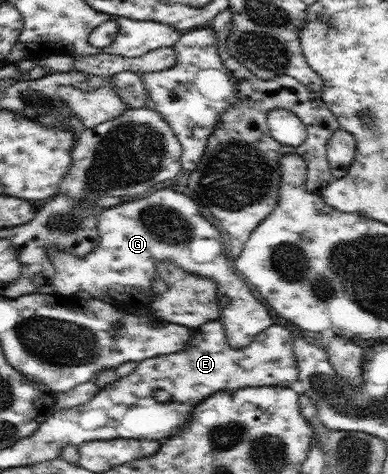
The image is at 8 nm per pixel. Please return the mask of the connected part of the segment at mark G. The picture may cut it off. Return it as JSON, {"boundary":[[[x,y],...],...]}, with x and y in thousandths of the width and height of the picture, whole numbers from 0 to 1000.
{"boundary":[[[412,399],[397,403],[387,416],[369,414],[371,420],[343,420],[335,426],[265,441],[247,454],[253,464],[253,498],[258,513],[237,534],[222,542],[196,542],[175,538],[165,530],[149,530],[144,517],[129,521],[129,549],[144,565],[144,580],[134,589],[134,601],[149,620],[186,624],[198,614],[222,614],[240,629],[260,631],[304,652],[379,652],[397,635],[397,589],[407,580],[407,563],[418,555],[448,555],[454,563],[546,589],[562,601],[562,643],[567,643],[567,675],[580,690],[590,728],[603,734],[629,734],[639,730],[670,703],[696,690],[701,669],[686,656],[686,648],[649,620],[644,605],[634,601],[629,586],[611,570],[593,568],[588,538],[577,534],[577,506],[570,487],[541,466],[515,454],[510,428],[495,424],[485,411],[443,403],[443,399]]]}

